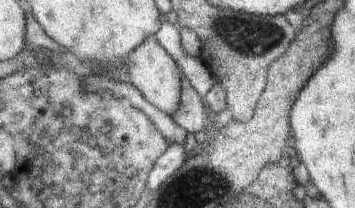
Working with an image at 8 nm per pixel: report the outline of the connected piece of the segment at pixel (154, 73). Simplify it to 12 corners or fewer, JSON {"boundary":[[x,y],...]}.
{"boundary":[[154,36],[130,56],[131,84],[166,115],[182,105],[182,79]]}

